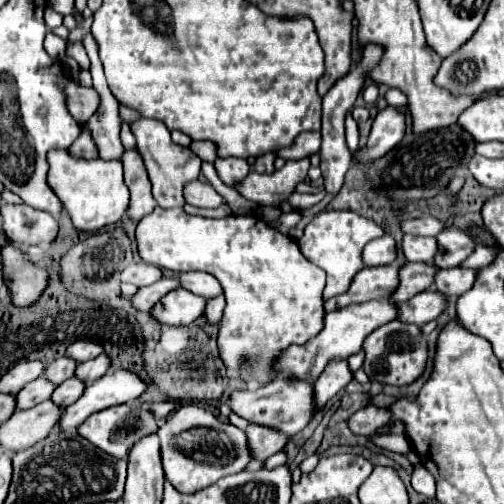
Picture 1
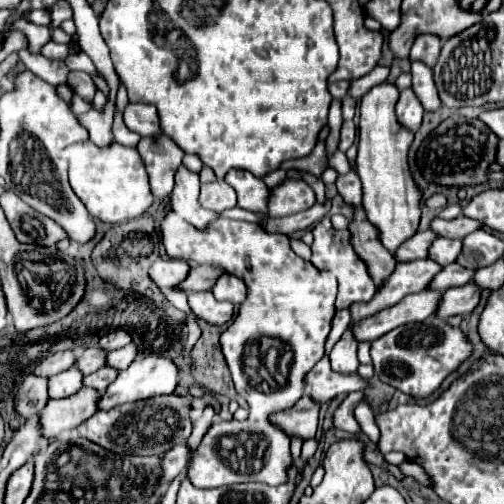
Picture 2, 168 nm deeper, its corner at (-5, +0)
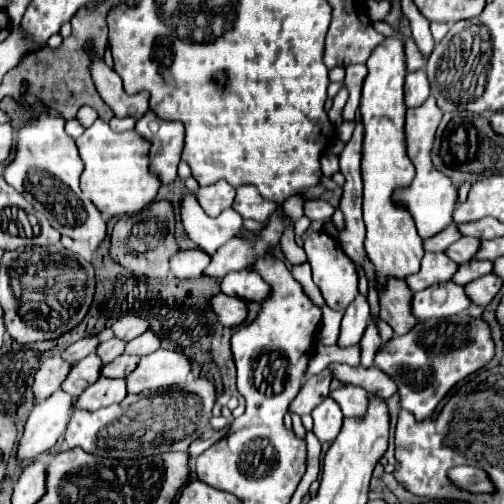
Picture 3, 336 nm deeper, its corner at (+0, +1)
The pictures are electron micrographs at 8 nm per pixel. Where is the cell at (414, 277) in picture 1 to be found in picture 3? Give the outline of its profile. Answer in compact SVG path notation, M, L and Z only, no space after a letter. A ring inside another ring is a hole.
M471 260L471 262L465 262L465 264L461 264L459 268L457 268L457 274L453 274L453 282L457 282L459 286L463 286L463 284L467 284L467 282L471 282L471 280L475 280L475 278L479 278L479 276L485 276L485 274L489 274L493 270L493 262L487 262L487 260L483 260L483 262L477 262L477 260Z

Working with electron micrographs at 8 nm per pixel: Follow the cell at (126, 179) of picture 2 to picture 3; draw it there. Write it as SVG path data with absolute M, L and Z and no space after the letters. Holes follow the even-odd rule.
M97 118L93 126L77 138L77 150L85 164L81 174L81 190L97 206L97 210L101 210L101 214L131 216L141 212L155 198L159 180L149 174L149 142L135 130L117 134Z

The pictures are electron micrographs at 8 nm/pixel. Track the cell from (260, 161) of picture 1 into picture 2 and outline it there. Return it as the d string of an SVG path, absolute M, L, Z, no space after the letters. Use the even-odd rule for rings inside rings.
M318 141L310 155L300 159L284 161L282 163L282 169L285 171L299 169L311 174L323 173L328 166L325 141Z

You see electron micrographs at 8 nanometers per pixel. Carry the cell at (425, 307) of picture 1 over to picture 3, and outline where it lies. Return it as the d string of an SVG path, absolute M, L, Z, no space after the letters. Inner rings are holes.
M485 274L469 284L465 284L465 294L469 294L471 302L477 304L477 306L487 306L493 296L499 292L503 280L497 278L495 274Z

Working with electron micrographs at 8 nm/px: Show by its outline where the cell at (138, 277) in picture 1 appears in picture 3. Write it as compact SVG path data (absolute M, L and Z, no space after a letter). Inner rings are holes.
M179 250L169 260L171 272L179 280L199 278L207 268L207 264L209 264L209 254L205 254L203 250Z

